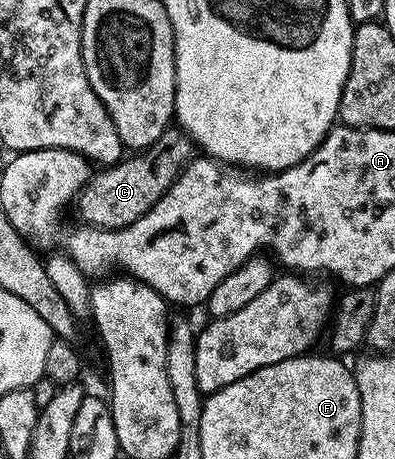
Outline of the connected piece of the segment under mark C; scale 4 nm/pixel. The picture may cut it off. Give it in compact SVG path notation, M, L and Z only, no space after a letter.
M172 126L153 142L153 146L138 154L96 171L87 180L77 197L79 216L84 225L93 228L124 228L141 218L173 186L193 158L193 141L182 128Z

